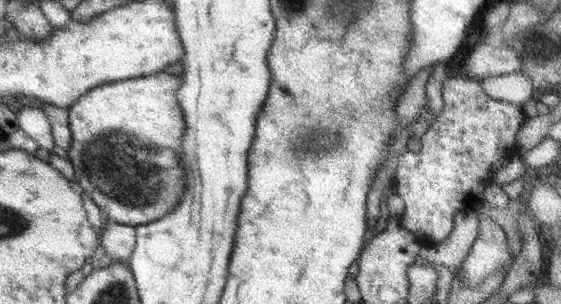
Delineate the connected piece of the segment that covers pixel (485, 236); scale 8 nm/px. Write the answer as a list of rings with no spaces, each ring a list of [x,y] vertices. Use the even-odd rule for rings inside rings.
[[[477,217],[476,239],[457,268],[463,286],[477,286],[489,274],[509,266],[512,259],[506,233],[489,218]]]

